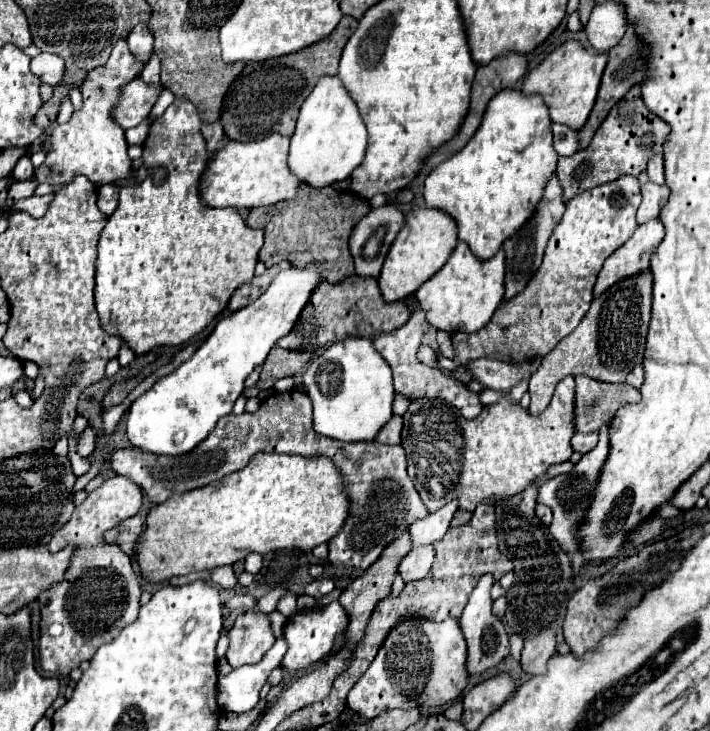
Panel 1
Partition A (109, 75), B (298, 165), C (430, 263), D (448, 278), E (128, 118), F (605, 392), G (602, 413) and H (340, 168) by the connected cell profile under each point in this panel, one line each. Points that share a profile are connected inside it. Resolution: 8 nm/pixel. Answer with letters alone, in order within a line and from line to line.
A
B H
C
D
E
F G

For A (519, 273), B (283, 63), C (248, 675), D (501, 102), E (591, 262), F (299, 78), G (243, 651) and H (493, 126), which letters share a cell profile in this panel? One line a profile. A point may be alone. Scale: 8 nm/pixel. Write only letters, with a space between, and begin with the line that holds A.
A
B F
C
D H
E
G

